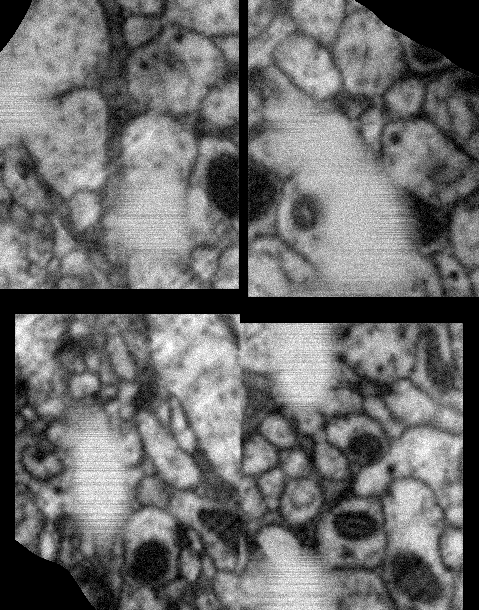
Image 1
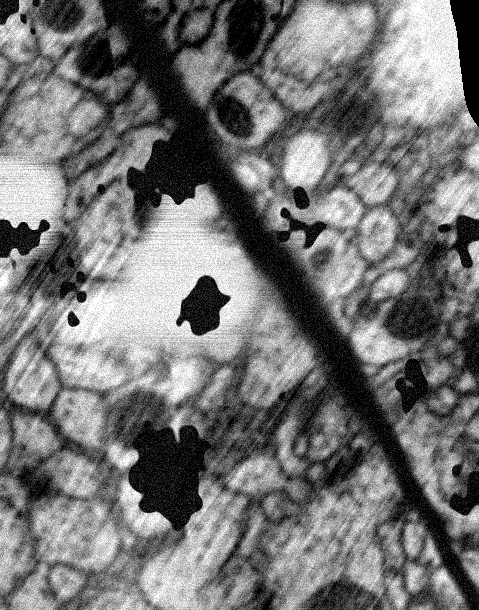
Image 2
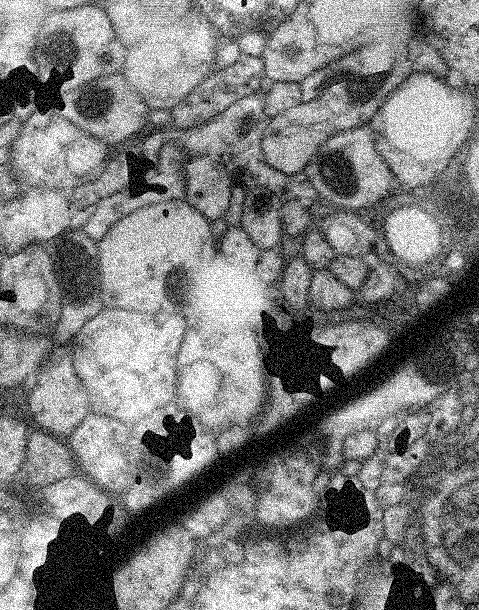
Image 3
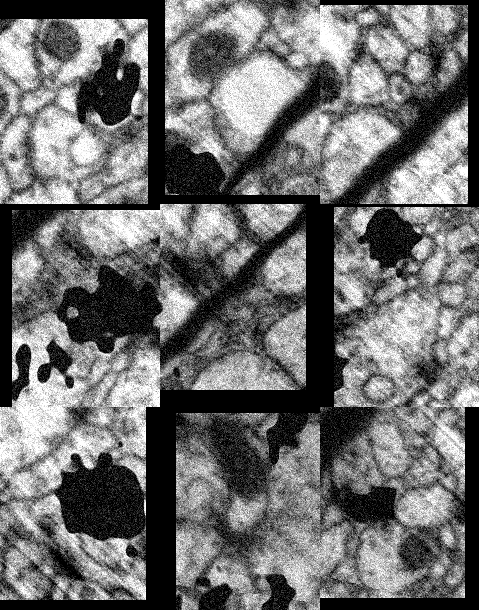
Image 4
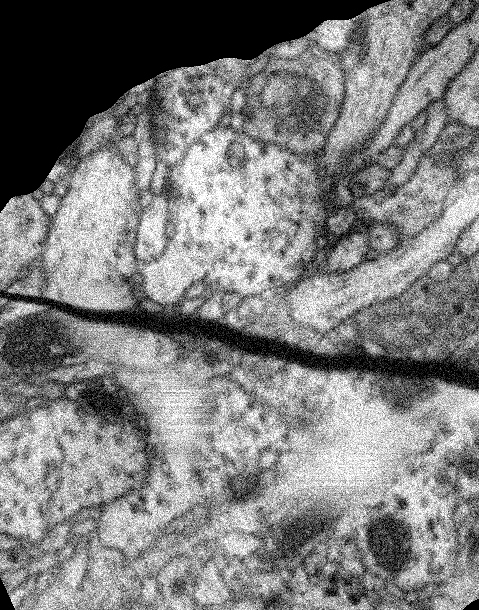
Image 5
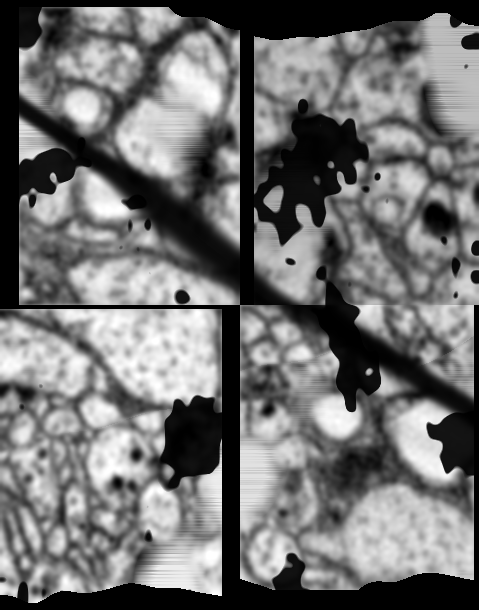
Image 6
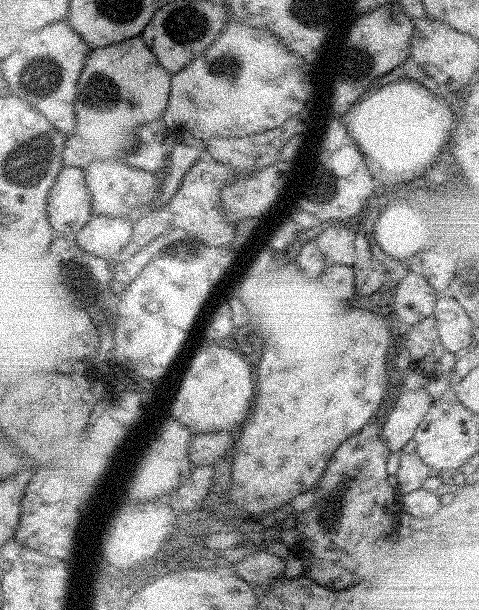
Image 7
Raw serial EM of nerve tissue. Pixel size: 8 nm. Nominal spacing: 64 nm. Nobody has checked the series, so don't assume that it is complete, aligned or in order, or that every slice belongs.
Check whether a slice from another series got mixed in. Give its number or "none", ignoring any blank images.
5

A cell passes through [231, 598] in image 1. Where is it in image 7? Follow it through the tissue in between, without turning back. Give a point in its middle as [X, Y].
[455, 328]

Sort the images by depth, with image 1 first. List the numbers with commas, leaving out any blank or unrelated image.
1, 2, 3, 4, 6, 7

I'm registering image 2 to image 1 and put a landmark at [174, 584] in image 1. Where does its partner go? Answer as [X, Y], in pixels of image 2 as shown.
[414, 287]

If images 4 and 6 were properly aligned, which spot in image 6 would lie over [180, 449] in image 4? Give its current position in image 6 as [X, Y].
[284, 111]

